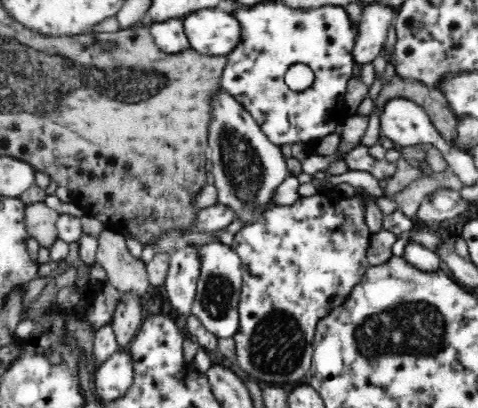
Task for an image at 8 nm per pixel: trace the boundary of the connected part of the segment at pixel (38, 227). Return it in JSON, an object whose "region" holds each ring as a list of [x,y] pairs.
{"region":[[[43,201],[25,209],[25,226],[29,237],[35,238],[40,246],[49,247],[57,238],[56,222],[60,214],[47,207]]]}

